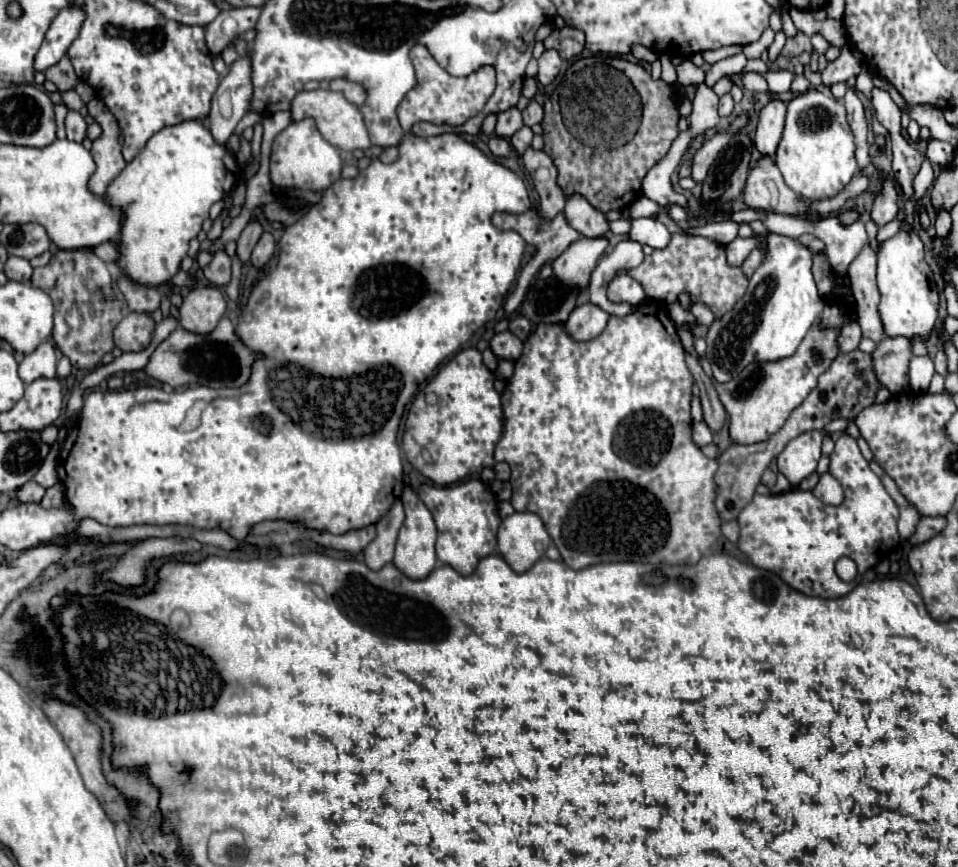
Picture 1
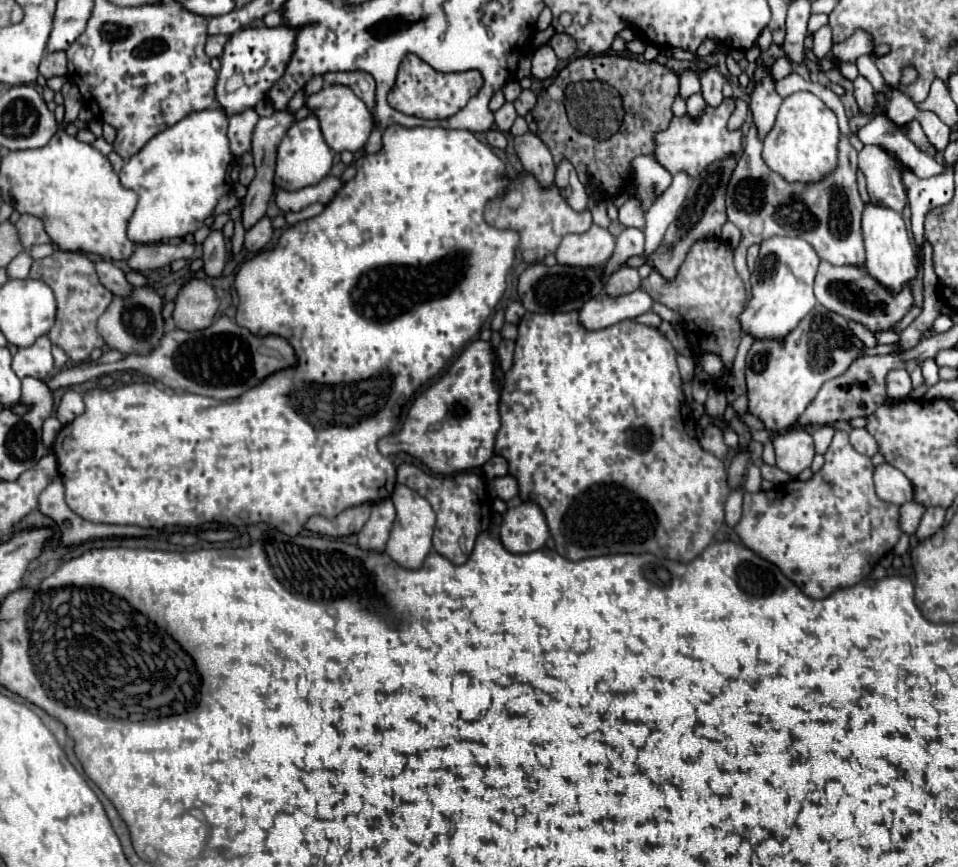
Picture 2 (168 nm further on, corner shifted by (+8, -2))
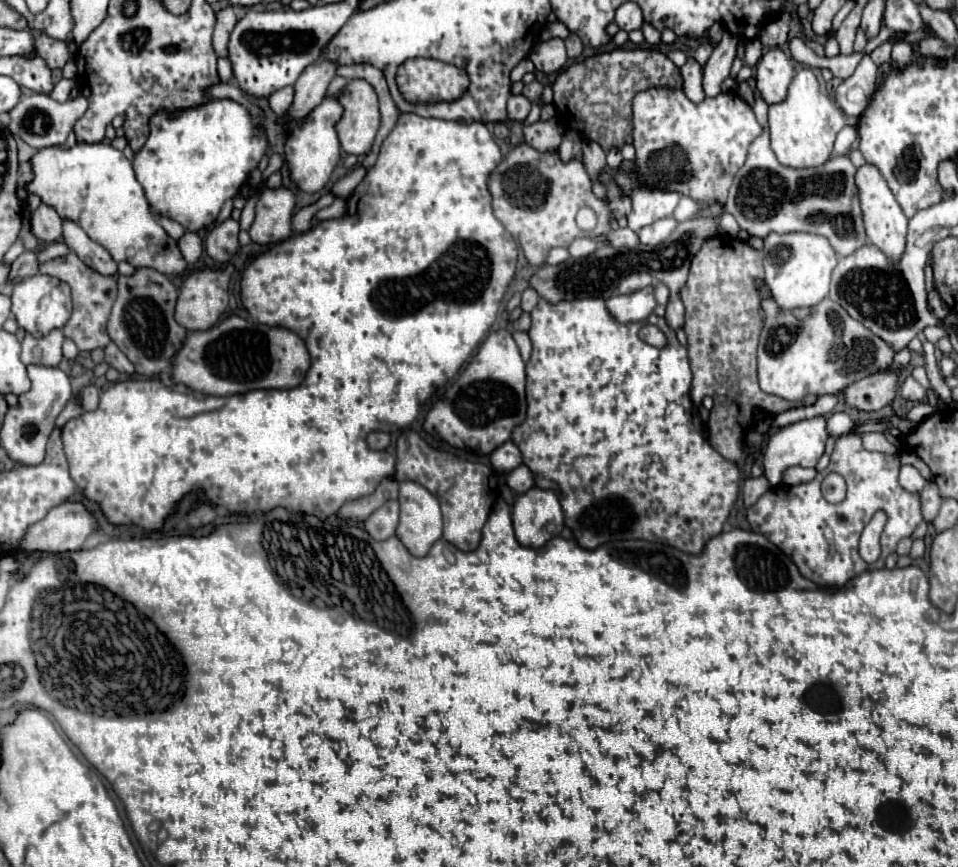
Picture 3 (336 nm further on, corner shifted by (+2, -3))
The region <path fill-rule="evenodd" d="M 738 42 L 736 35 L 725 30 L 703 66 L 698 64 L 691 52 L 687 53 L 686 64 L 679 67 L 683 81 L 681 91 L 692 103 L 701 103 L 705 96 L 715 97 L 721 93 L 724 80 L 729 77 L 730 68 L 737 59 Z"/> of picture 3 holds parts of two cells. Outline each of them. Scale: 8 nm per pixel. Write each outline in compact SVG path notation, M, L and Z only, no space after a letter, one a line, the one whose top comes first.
M724 31L721 41L712 50L710 58L703 65L703 91L705 96L715 97L721 93L724 80L730 75L733 62L737 59L736 46L739 44L736 35Z
M691 52L687 53L687 61L683 67L679 67L682 76L681 91L692 103L701 103L705 98L703 91L703 66L698 64Z

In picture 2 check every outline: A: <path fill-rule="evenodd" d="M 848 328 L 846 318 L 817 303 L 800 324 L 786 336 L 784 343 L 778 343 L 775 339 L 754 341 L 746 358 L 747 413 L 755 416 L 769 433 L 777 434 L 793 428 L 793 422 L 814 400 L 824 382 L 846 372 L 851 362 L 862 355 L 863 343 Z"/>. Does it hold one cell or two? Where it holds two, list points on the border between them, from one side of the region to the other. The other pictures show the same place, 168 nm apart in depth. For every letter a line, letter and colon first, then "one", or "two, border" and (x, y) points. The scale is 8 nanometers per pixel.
A: one

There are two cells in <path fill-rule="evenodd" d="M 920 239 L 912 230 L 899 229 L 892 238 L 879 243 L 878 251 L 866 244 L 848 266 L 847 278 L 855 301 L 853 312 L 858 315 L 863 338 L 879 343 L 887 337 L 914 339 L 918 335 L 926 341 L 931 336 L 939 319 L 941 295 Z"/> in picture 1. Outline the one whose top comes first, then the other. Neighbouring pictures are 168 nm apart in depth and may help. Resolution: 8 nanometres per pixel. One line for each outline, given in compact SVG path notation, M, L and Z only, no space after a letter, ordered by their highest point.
M899 229L892 238L879 243L877 251L877 286L880 292L878 310L887 337L904 336L914 339L916 335L926 341L938 322L938 306L941 302L939 289L934 282L932 270L925 258L925 249L920 236L912 230Z
M868 243L848 266L847 278L855 305L853 312L857 313L863 338L876 343L887 338L882 317L878 310L880 292L877 286L877 251Z

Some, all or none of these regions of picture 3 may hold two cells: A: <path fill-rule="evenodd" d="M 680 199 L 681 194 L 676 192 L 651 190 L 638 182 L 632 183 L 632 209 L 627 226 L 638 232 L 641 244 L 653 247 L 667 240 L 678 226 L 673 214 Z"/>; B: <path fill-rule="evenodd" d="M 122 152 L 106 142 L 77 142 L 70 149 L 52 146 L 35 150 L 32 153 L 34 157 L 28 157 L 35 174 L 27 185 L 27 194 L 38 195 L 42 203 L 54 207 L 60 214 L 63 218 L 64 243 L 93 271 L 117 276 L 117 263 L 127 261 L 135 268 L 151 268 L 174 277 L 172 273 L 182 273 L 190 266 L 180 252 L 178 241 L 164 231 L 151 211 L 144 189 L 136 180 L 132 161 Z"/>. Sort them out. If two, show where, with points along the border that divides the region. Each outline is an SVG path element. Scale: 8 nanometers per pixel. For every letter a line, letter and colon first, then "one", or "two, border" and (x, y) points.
A: two, border (672, 216), (658, 218), (638, 232)
B: two, border (63, 219), (69, 218), (73, 220), (93, 240), (99, 242), (116, 263)

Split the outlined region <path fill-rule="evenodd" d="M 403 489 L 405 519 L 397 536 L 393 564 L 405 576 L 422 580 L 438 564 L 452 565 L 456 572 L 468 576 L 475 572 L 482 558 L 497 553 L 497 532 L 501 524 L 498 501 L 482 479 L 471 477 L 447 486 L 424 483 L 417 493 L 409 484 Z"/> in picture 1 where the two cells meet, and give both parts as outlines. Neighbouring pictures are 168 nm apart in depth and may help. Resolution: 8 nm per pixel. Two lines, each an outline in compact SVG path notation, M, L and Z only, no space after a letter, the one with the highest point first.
M471 477L454 485L437 486L424 483L419 486L418 497L432 512L437 527L435 551L438 564L452 565L459 574L475 572L480 560L497 553L497 532L501 524L497 499L491 487L479 477Z
M407 484L403 489L401 502L405 511L405 519L397 536L393 564L408 578L422 580L438 565L435 551L437 527L432 512L424 505L424 502L418 497L417 493L413 492L410 485Z

